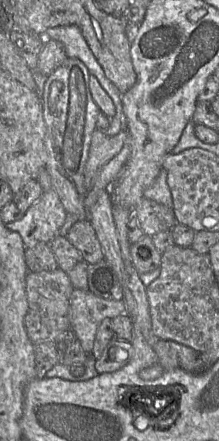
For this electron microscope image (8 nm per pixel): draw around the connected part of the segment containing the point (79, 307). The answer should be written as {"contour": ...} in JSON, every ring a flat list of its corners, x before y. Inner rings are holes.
{"contour":[[74,289,70,299,69,320,71,331,81,342,83,350,90,356,95,335,105,318,113,319,127,314,123,300,108,300,96,296,90,290]]}

